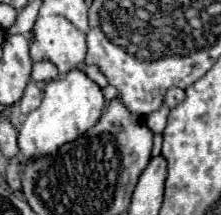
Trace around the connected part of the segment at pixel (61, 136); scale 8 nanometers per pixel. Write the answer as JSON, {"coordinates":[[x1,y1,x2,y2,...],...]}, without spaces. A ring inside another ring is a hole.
{"coordinates":[[71,70,67,76,51,80,43,90,41,106,27,114,27,120,19,130,17,144,23,156,23,164,41,156,55,154,63,144,77,140,81,134,85,134,89,128,97,124,103,108,105,108,103,92,95,82,91,82,85,76,85,72]]}

